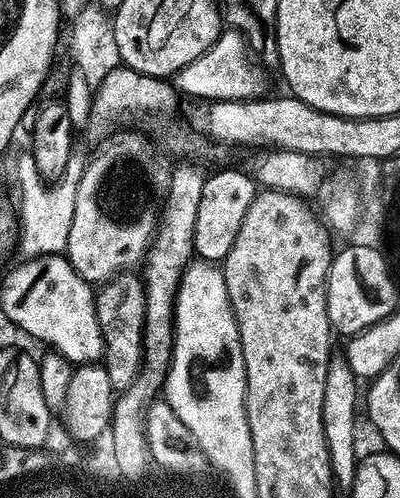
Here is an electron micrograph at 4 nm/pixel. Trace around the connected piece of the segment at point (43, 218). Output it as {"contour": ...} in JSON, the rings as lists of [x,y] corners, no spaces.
{"contour":[[[27,162],[27,165],[20,170],[19,180],[17,216],[21,221],[21,235],[18,237],[18,247],[24,252],[22,255],[34,258],[66,253],[70,227],[73,226],[76,189],[70,186],[70,188],[59,188],[54,192],[51,189],[54,187],[44,183],[39,171],[31,162]]]}

